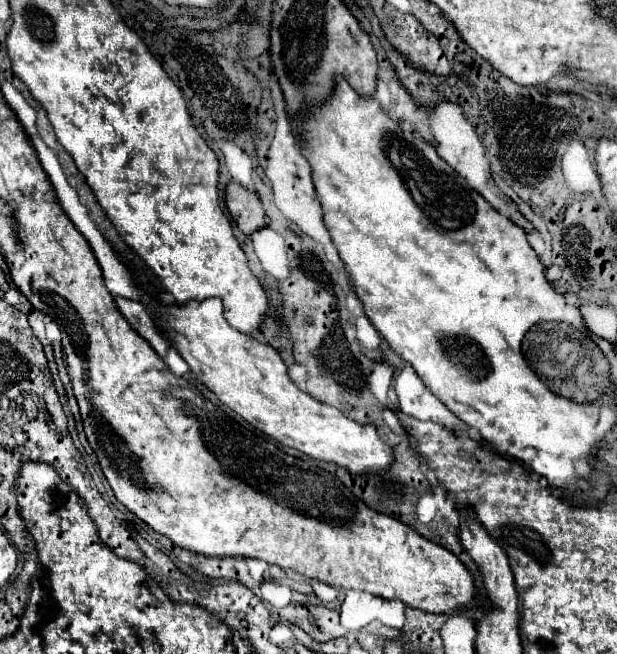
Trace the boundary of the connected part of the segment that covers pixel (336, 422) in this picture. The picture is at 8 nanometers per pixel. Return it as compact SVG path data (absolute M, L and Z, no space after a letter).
M213 297L163 307L163 317L163 333L189 363L197 379L205 383L227 407L265 435L317 461L341 465L355 477L377 469L389 469L393 465L393 447L381 439L375 425L361 425L345 417L339 409L303 393L293 383L285 361L271 345L245 337L227 323L221 299Z

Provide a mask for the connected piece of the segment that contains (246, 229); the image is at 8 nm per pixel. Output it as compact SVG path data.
M229 183L227 185L227 209L231 213L231 217L235 219L237 227L245 233L245 235L253 235L255 231L267 227L267 217L263 211L263 205L257 197L257 193L245 191L241 185L237 183Z

